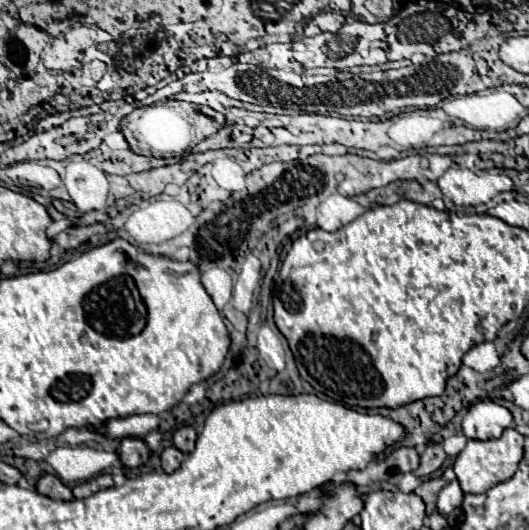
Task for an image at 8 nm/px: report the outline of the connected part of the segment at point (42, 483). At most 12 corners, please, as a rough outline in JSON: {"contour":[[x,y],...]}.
{"contour":[[42,475],[36,489],[50,499],[72,501],[72,489],[56,475]]}

